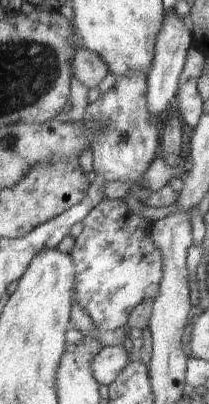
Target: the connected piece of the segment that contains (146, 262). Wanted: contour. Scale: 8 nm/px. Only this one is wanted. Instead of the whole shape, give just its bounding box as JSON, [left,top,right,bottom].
[69,198,163,331]

